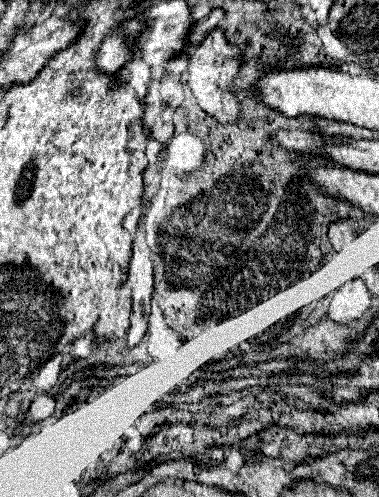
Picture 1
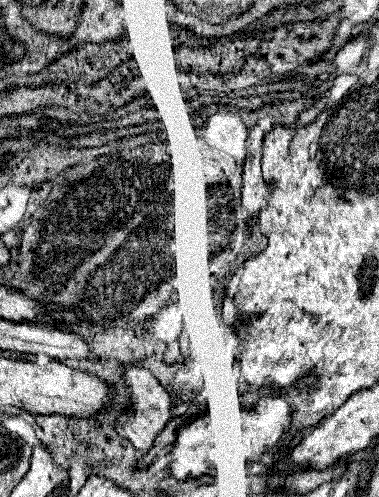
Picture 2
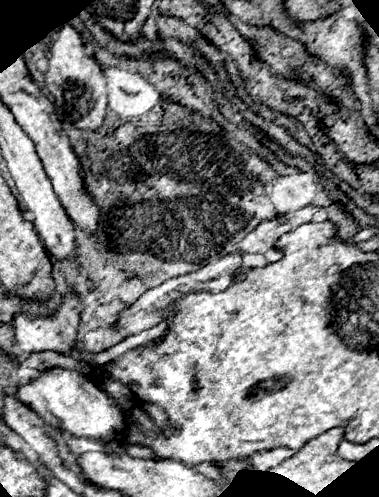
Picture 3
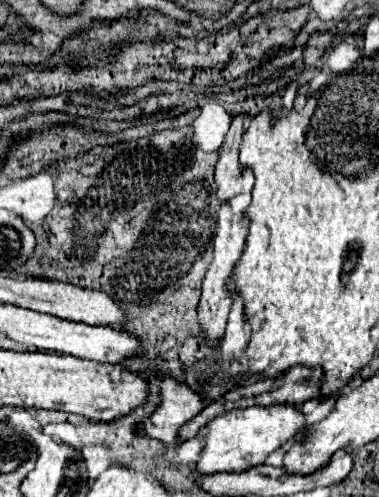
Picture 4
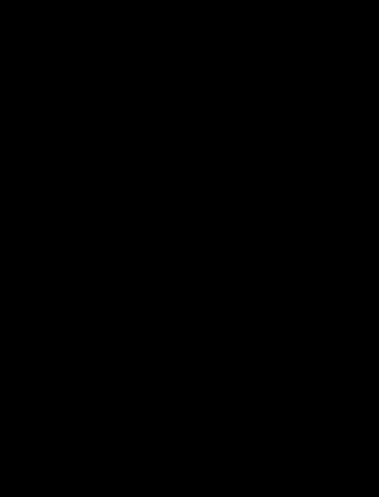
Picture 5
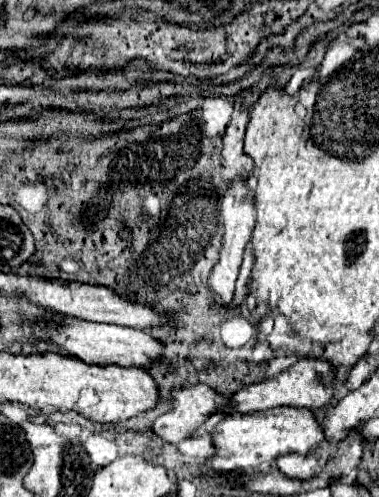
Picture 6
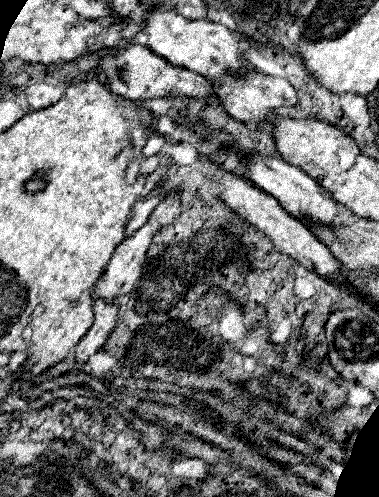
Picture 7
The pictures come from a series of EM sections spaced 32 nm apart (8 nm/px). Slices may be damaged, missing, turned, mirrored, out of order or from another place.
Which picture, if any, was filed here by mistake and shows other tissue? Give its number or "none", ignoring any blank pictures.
none

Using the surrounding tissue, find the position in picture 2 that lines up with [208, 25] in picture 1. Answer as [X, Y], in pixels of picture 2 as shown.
[147, 456]

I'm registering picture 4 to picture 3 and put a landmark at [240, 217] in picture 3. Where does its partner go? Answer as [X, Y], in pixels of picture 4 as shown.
[196, 189]

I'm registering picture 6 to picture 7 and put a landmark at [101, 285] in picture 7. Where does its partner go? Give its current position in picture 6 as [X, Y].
[253, 177]

